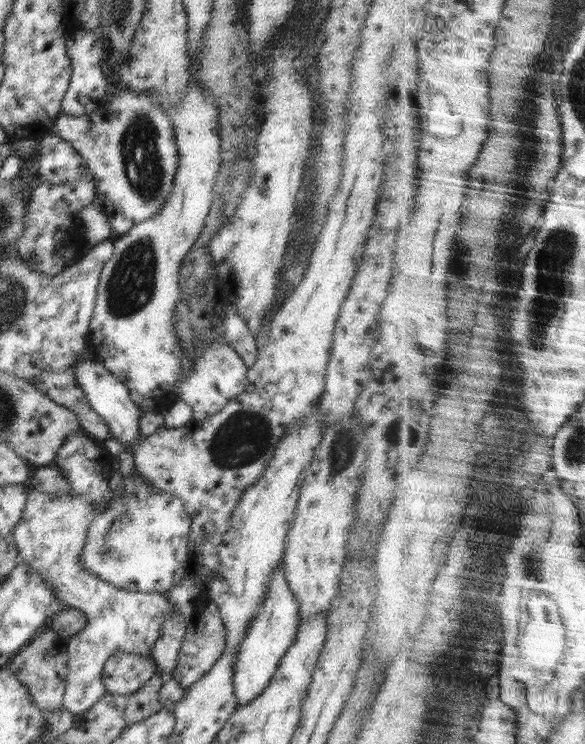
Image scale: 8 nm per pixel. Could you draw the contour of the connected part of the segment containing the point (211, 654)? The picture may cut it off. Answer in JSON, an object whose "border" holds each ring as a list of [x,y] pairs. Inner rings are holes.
{"border":[[[206,602],[188,616],[185,635],[180,646],[180,657],[172,678],[185,690],[200,680],[214,664],[224,655],[226,648],[226,627],[220,617],[220,611],[216,603]]]}

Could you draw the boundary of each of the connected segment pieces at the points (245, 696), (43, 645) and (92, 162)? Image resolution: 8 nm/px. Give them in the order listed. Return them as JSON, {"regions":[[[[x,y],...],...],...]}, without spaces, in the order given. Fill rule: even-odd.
{"regions":[[[[282,562],[278,569],[270,573],[270,583],[264,601],[258,607],[258,613],[250,621],[246,629],[246,637],[238,643],[238,651],[234,664],[234,695],[239,705],[249,703],[260,695],[274,676],[280,660],[285,656],[288,647],[294,638],[300,624],[300,601],[296,599],[294,591],[288,587]]],[[[54,630],[42,632],[28,640],[7,665],[28,688],[34,706],[47,714],[59,710],[63,701],[68,670],[66,645],[66,640],[59,637]]],[[[127,88],[92,114],[70,116],[61,112],[52,128],[54,135],[68,142],[84,158],[87,169],[96,177],[98,187],[95,205],[106,213],[108,223],[119,235],[126,234],[134,224],[140,224],[158,214],[158,210],[168,200],[168,194],[172,194],[176,170],[180,166],[180,153],[176,147],[176,129],[172,117],[166,109],[154,105],[148,96],[150,91]]]]}

